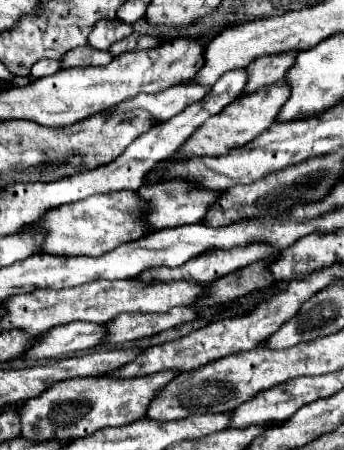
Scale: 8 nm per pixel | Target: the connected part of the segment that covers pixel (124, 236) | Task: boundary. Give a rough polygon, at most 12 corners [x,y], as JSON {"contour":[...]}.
{"contour":[[134,191],[50,209],[22,231],[100,257],[146,233]]}

